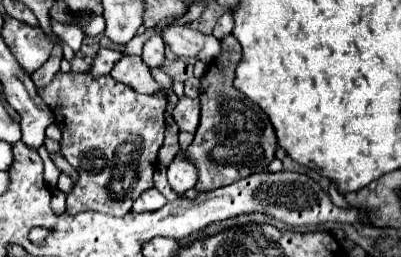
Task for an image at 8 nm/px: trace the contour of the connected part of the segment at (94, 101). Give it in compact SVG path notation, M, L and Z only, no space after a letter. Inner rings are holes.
M58 71L52 79L50 85L46 87L40 87L38 89L38 95L44 99L44 103L52 109L54 113L54 119L56 119L56 125L60 127L62 131L62 139L60 139L60 149L62 149L62 155L66 157L66 161L78 171L80 175L80 181L72 187L72 191L66 195L66 213L70 215L76 215L76 213L82 213L82 211L98 211L98 213L106 213L106 215L114 215L114 217L124 217L130 209L132 209L132 203L146 191L146 189L152 189L154 187L154 181L152 181L152 175L158 167L158 149L162 147L164 143L164 109L166 109L166 97L162 95L140 95L136 93L132 87L124 85L124 83L118 83L116 79L112 79L110 75L102 75L102 77L90 77L86 73L62 73Z

